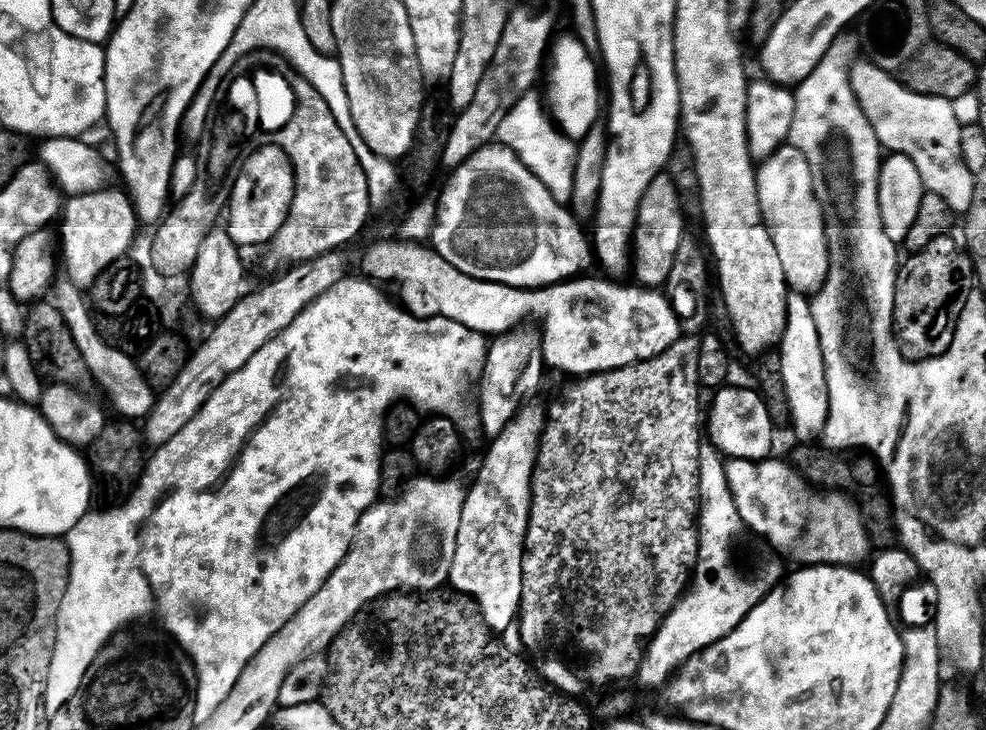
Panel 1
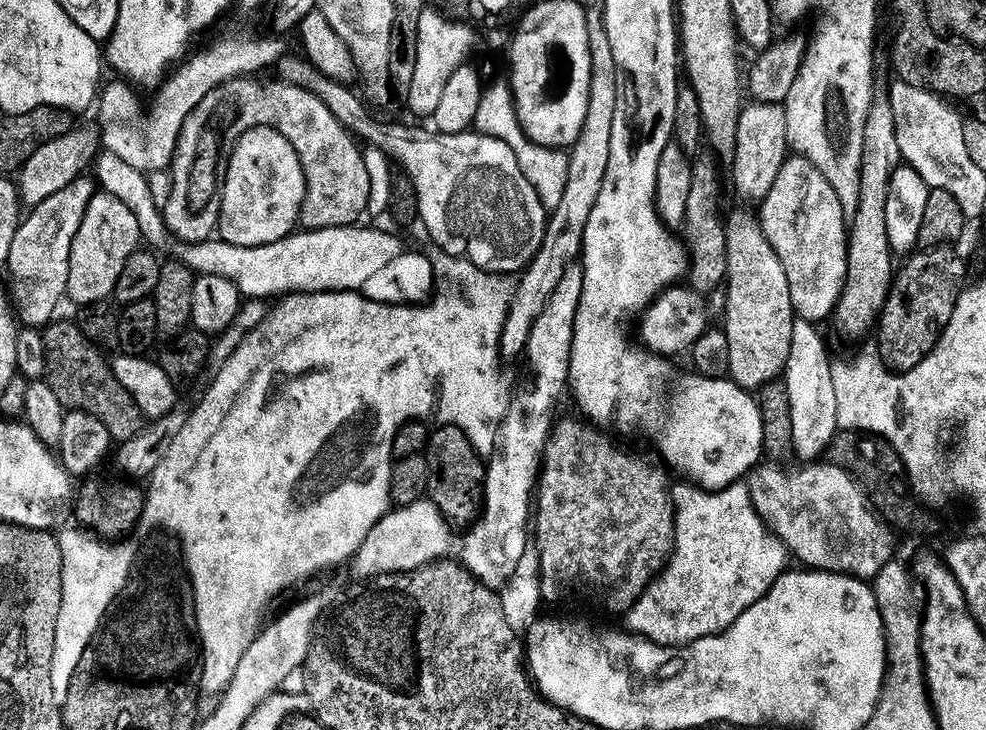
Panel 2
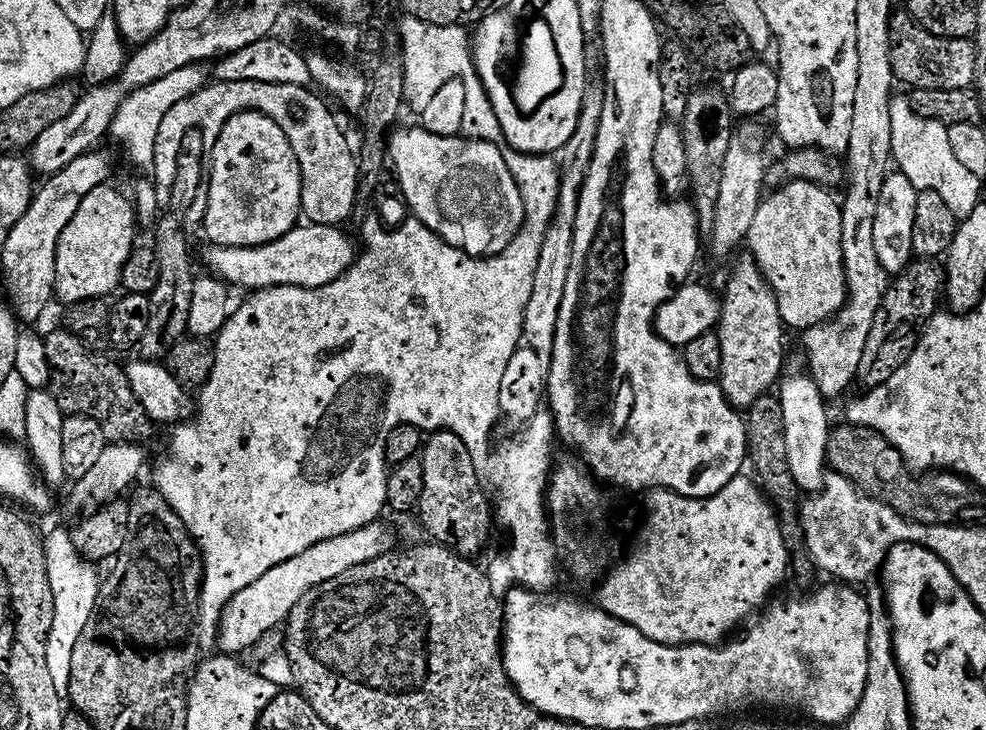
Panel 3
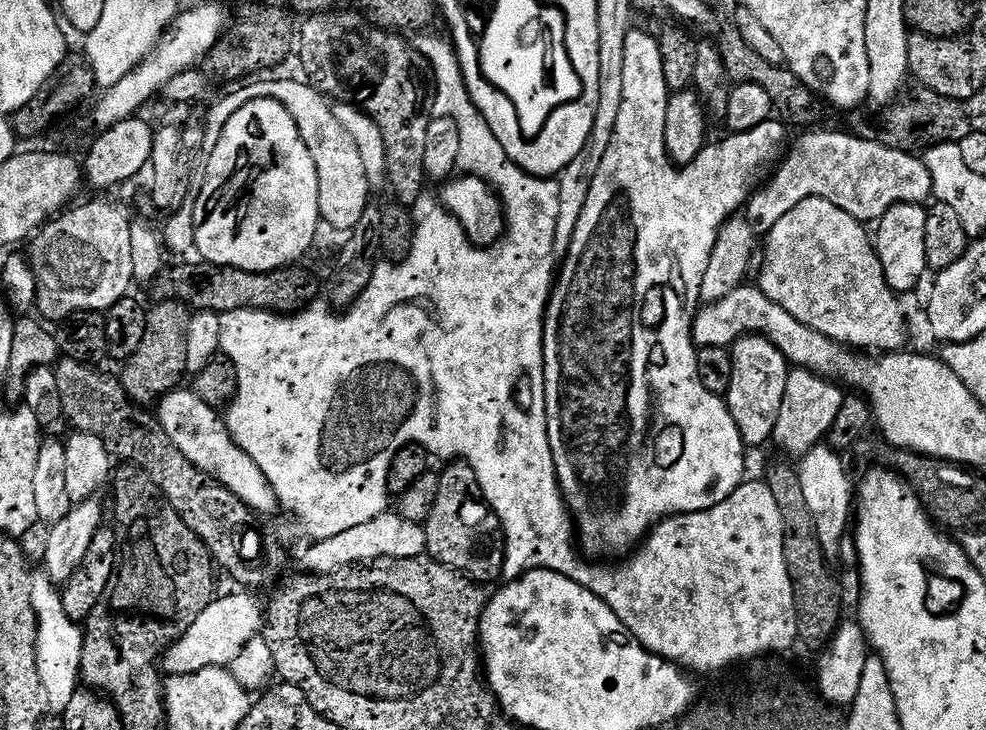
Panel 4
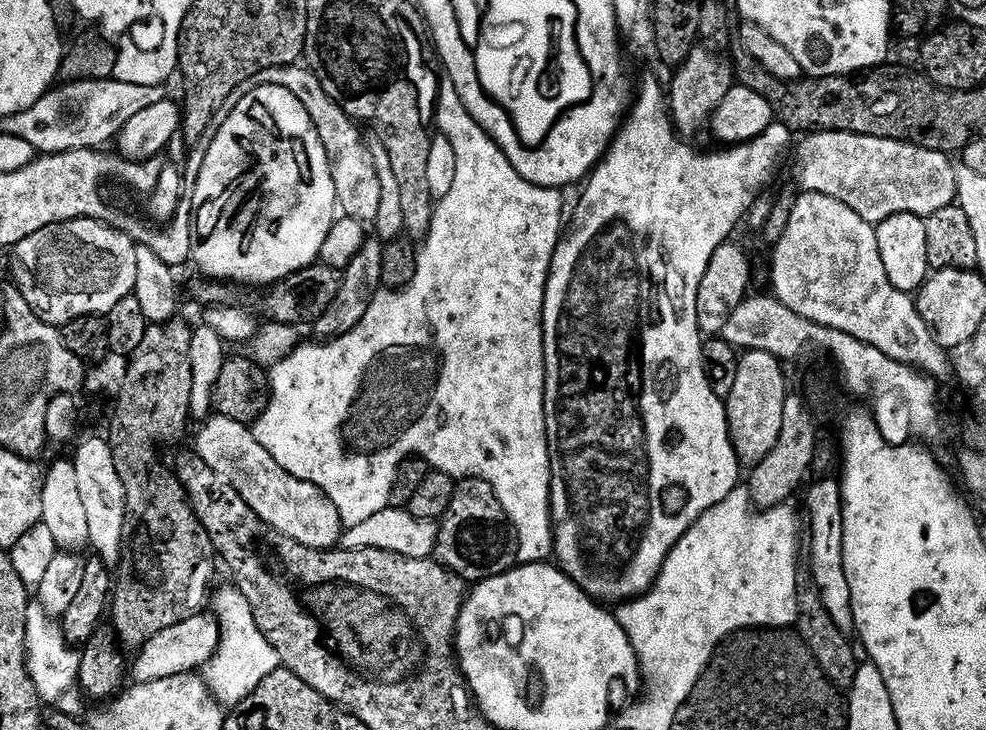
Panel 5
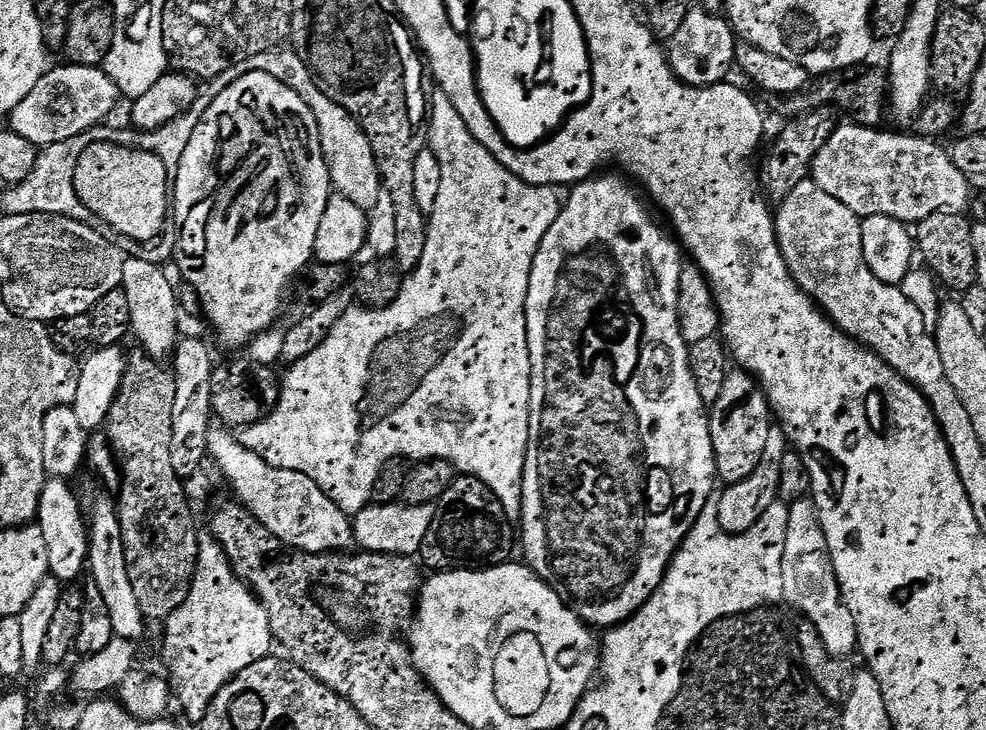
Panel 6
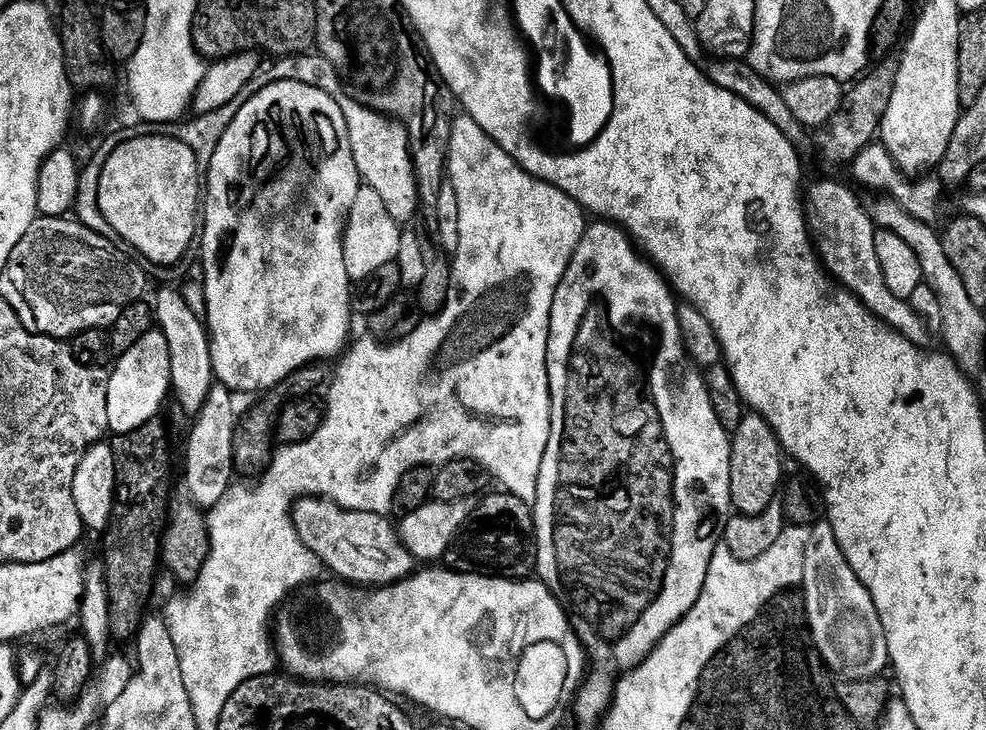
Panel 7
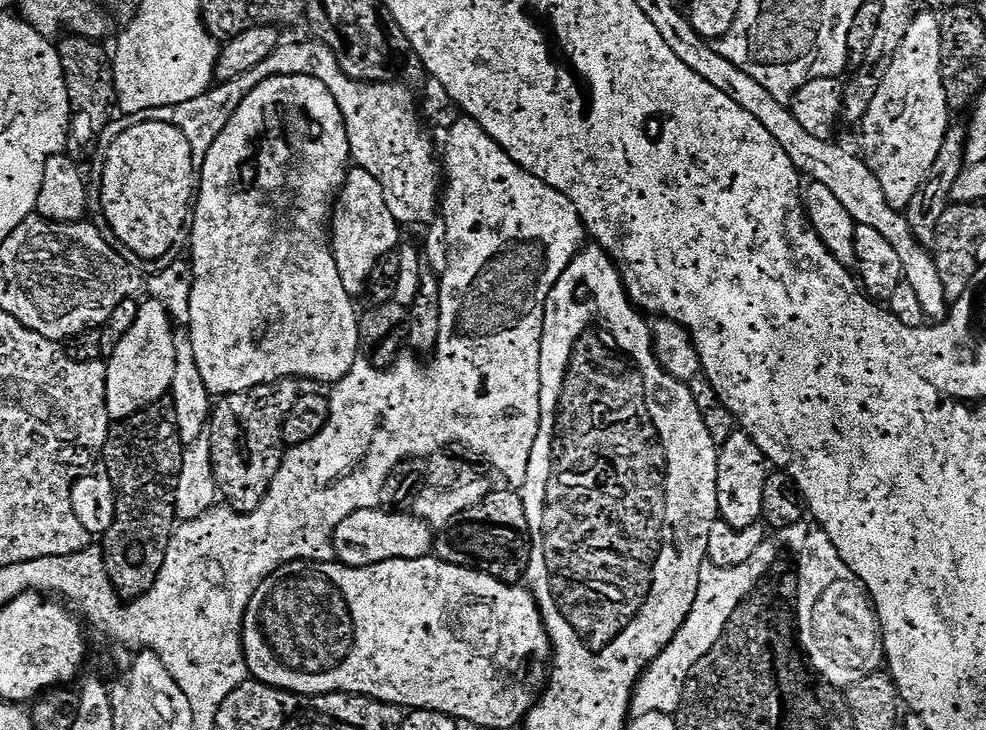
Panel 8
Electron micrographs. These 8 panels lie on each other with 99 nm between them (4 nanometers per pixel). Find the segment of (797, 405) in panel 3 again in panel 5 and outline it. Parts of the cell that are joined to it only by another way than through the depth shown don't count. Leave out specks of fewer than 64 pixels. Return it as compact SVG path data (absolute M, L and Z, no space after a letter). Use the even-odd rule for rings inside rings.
M820 478L808 492L808 508L812 511L812 557L808 564L812 567L812 580L816 583L815 591L823 602L830 616L845 633L851 633L852 599L850 582L846 582L846 570L842 558L842 538L844 537L844 493L842 484L836 478Z

